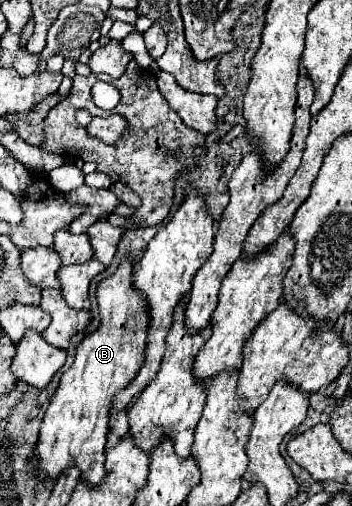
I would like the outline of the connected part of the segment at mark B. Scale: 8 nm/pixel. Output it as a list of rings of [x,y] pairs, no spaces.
[[[123,259],[115,275],[107,277],[97,287],[101,327],[87,335],[75,353],[75,363],[63,373],[57,393],[45,413],[41,435],[37,441],[37,459],[43,479],[59,479],[69,467],[81,471],[79,479],[87,485],[99,485],[105,477],[105,443],[109,433],[109,409],[113,395],[127,387],[143,365],[147,349],[149,315],[145,297],[133,287],[133,265]]]

